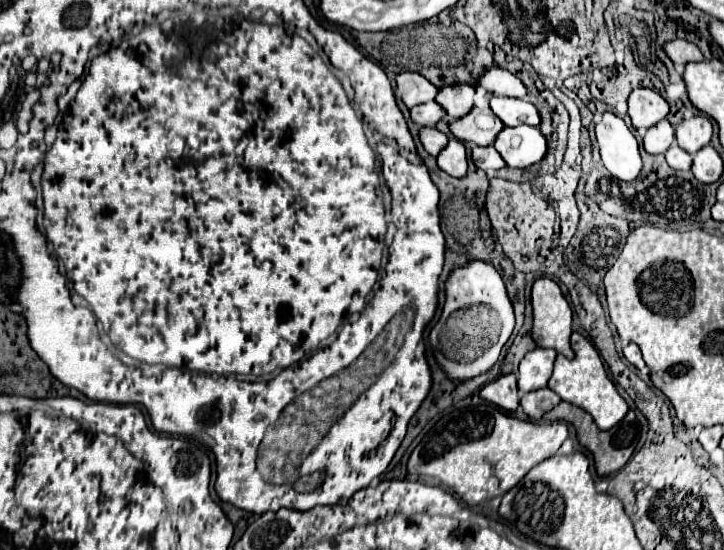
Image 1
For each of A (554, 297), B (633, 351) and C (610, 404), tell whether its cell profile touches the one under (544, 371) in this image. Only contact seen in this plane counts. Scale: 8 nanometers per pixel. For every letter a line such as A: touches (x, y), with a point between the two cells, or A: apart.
A: touches (548, 347)
B: apart
C: touches (552, 369)

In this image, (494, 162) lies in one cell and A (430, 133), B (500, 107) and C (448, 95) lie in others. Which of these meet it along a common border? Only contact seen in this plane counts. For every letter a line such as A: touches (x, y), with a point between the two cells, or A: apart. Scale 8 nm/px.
A: apart
B: apart
C: apart

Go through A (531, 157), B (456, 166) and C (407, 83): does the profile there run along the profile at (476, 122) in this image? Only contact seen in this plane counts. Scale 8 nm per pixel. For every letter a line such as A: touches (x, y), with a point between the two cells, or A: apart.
A: touches (496, 135)
B: touches (457, 139)
C: apart

